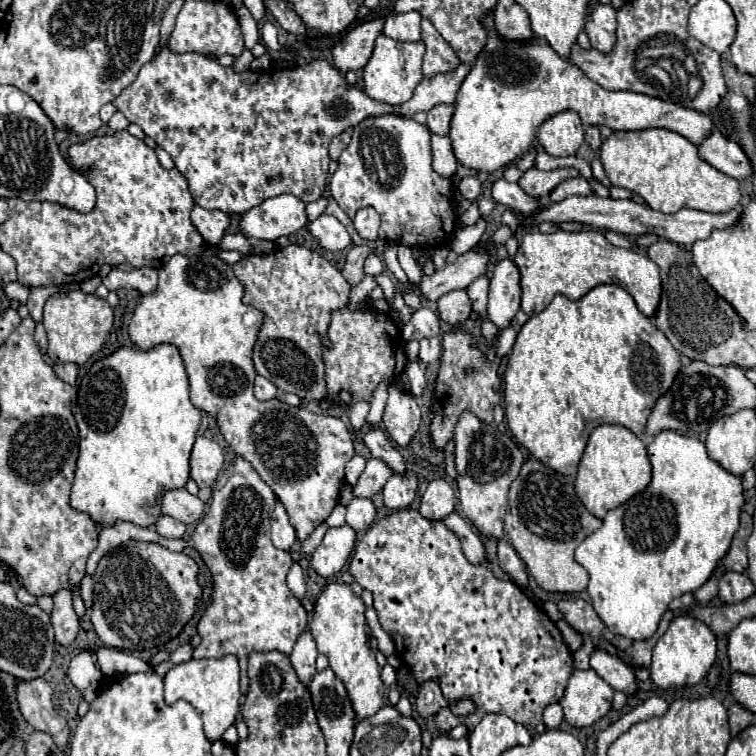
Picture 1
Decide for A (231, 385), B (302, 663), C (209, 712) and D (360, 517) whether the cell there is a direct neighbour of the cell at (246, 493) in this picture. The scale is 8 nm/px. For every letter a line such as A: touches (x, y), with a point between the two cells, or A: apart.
A: touches (258, 475)
B: touches (295, 642)
C: touches (223, 656)
D: apart

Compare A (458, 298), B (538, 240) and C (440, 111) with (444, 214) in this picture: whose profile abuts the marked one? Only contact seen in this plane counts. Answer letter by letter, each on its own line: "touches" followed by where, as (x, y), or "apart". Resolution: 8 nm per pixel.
A: apart
B: apart
C: touches (430, 128)

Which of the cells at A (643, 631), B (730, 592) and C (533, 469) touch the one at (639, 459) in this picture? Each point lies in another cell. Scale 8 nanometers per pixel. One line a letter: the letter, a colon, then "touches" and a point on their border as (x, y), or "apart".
A: touches (640, 491)
B: apart
C: touches (582, 502)

